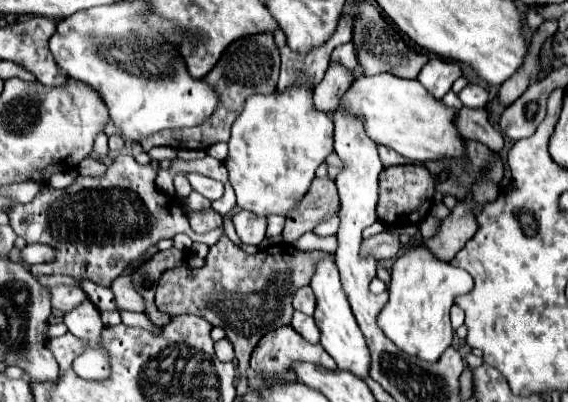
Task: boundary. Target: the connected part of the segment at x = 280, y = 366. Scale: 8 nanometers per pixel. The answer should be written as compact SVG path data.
M289 325L267 333L251 355L251 369L267 375L281 375L291 369L293 361L309 361L325 369L337 369L331 355L317 343L309 343Z

